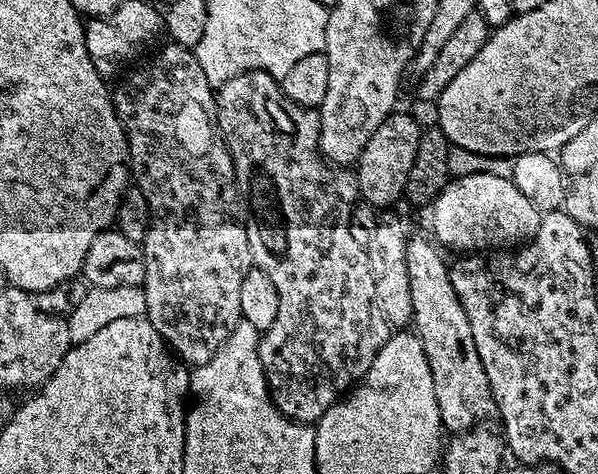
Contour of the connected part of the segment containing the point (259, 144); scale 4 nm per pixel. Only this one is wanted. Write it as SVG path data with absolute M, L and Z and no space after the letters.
M243 72L219 85L214 95L218 126L234 166L238 203L242 209L246 238L250 242L252 263L258 270L262 270L262 274L267 274L270 282L274 282L274 290L278 290L278 318L274 318L274 326L270 326L270 330L266 330L260 337L260 362L264 377L268 380L272 401L276 403L279 412L299 424L315 425L316 421L322 418L324 411L359 382L366 374L366 370L370 370L378 350L382 350L390 335L390 325L384 320L378 308L378 299L374 296L373 275L370 274L367 250L358 246L358 242L354 242L350 234L350 210L358 203L360 187L356 181L355 171L351 167L329 164L321 156L319 111L314 108L303 108L287 99L277 77L271 76L268 72Z

